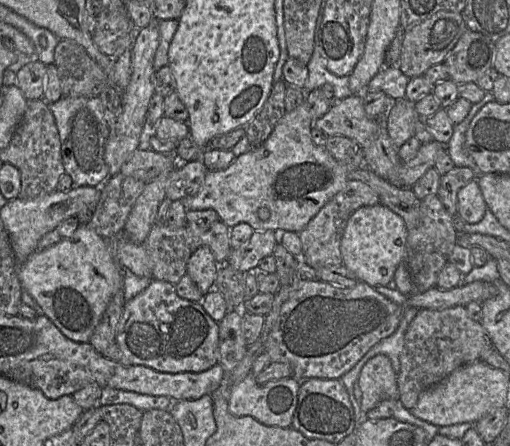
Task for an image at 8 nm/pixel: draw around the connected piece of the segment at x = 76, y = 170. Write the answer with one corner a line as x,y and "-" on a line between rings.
62,96
49,104
61,141
61,155
65,173
71,176
74,186
101,187
109,175
104,159
105,144
110,135
108,123
102,112
99,96
71,97

